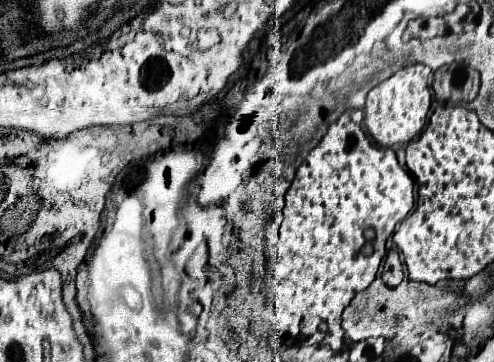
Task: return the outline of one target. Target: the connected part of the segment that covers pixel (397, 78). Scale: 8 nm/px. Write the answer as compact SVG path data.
M413 64L395 72L385 82L377 84L366 97L364 122L368 134L378 146L393 146L397 142L413 140L427 124L427 112L431 107L431 90L429 90L431 68L423 64Z

